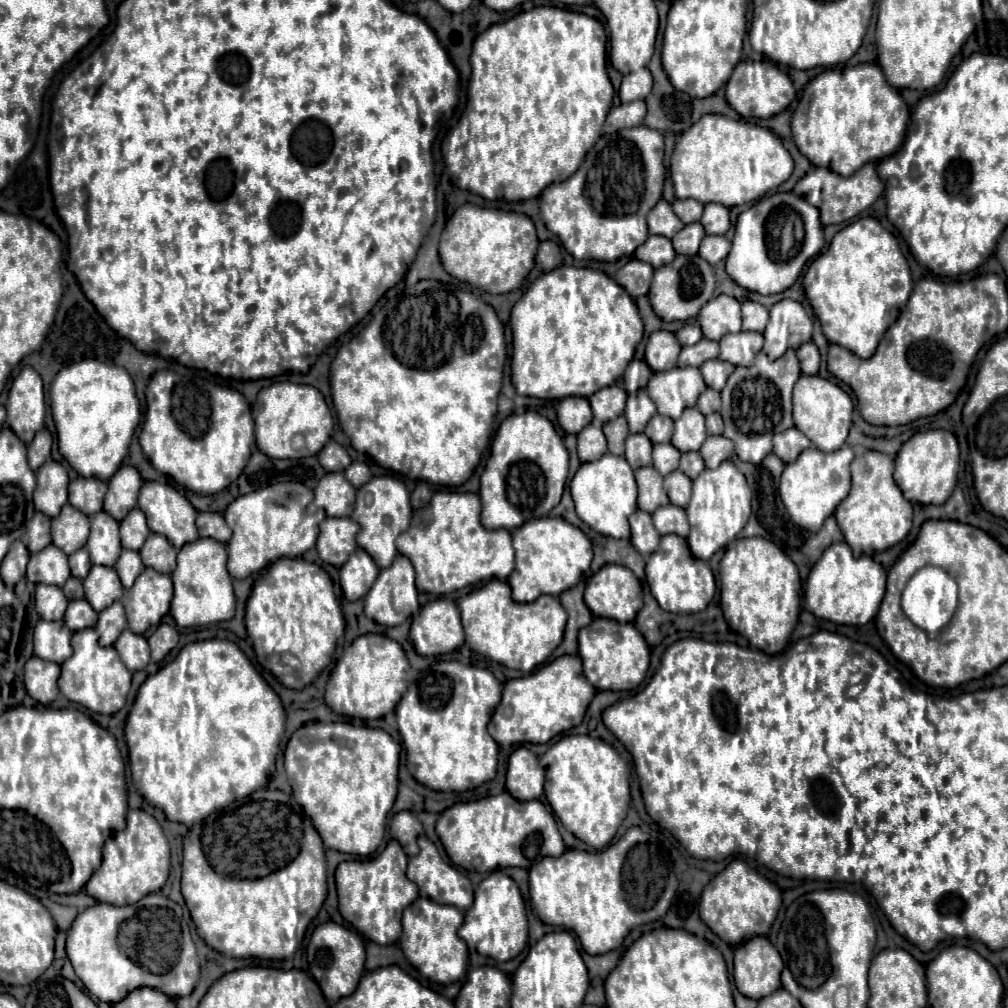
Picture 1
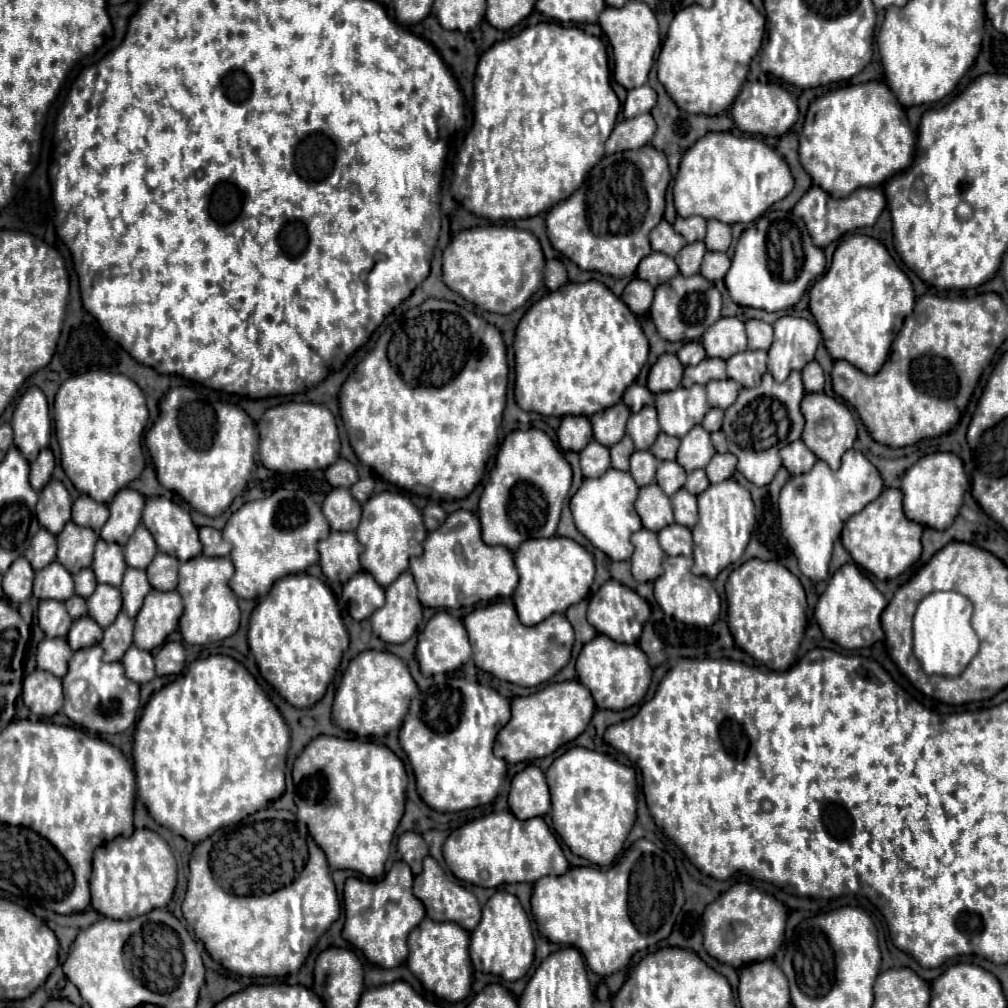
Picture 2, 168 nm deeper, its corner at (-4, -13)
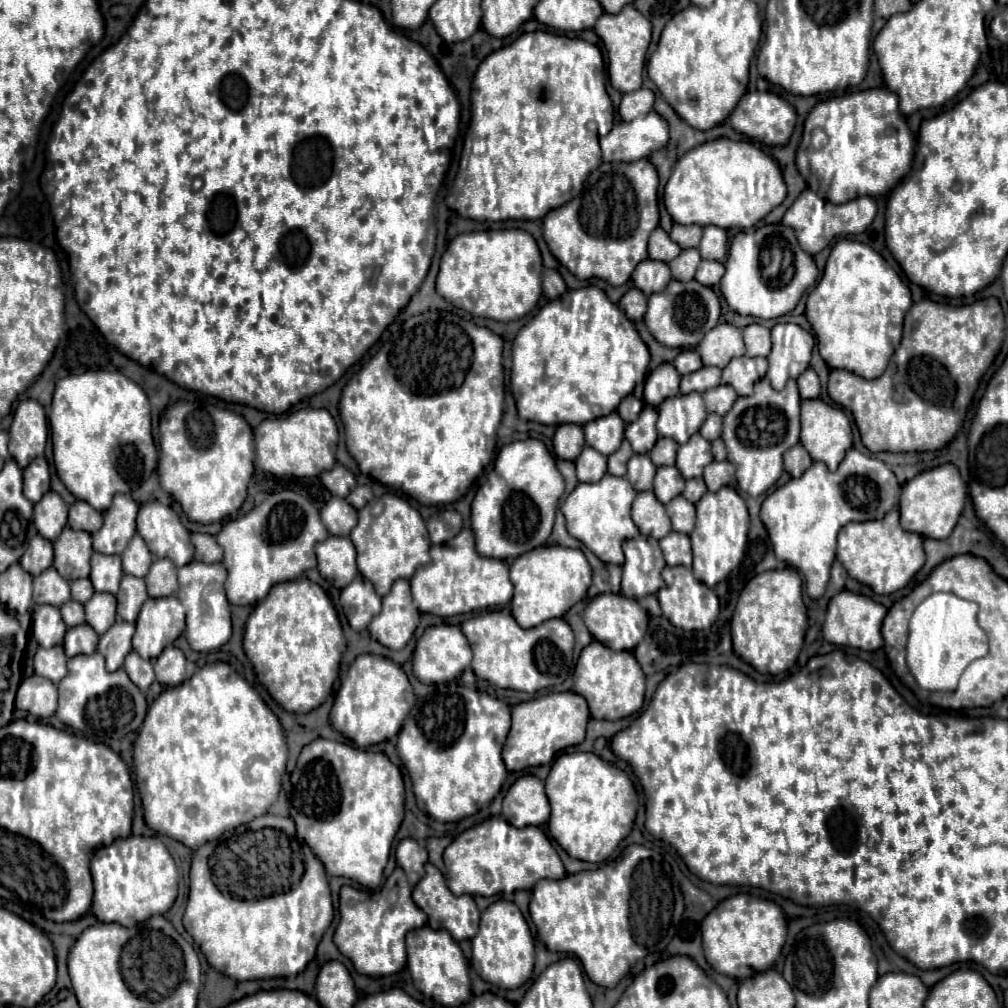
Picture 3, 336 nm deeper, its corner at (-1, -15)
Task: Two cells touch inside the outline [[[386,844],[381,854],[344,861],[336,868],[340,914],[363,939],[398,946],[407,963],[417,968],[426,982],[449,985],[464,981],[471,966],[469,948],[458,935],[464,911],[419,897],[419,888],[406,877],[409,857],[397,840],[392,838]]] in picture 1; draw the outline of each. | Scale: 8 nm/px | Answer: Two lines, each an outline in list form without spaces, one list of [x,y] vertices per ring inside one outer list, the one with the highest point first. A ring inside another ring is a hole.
[[[392,838],[386,844],[381,854],[362,858],[361,860],[341,862],[335,870],[335,884],[336,891],[338,891],[339,912],[350,928],[355,929],[362,935],[363,939],[370,940],[375,944],[398,946],[399,938],[401,937],[401,915],[403,910],[409,904],[412,904],[413,900],[418,899],[419,888],[406,877],[407,860],[409,860],[409,857],[405,854],[400,843]]]
[[[418,897],[409,904],[401,915],[401,937],[398,948],[407,958],[407,963],[420,972],[426,982],[442,985],[464,981],[467,971],[468,955],[471,956],[468,946],[460,939],[458,930],[464,923],[464,911],[456,906],[438,904],[427,897]]]

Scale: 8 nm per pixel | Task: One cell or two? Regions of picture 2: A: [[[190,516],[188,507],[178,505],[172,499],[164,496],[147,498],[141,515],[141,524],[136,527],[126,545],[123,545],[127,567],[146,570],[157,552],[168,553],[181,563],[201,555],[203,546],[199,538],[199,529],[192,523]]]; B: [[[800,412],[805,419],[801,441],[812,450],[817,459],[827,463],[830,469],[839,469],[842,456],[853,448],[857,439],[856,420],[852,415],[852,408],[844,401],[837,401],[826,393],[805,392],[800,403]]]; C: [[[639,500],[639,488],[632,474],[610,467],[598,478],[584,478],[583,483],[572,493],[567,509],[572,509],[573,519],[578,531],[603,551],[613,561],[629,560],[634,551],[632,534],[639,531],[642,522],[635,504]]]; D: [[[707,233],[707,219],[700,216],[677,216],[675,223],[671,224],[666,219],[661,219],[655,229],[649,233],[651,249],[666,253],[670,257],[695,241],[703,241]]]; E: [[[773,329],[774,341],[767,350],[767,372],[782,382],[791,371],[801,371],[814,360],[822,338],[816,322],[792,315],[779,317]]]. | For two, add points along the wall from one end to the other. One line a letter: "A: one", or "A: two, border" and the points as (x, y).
A: two, border (141, 524), (151, 534), (159, 551)
B: one
C: one
D: two, border (673, 224), (672, 227), (687, 243)
E: one

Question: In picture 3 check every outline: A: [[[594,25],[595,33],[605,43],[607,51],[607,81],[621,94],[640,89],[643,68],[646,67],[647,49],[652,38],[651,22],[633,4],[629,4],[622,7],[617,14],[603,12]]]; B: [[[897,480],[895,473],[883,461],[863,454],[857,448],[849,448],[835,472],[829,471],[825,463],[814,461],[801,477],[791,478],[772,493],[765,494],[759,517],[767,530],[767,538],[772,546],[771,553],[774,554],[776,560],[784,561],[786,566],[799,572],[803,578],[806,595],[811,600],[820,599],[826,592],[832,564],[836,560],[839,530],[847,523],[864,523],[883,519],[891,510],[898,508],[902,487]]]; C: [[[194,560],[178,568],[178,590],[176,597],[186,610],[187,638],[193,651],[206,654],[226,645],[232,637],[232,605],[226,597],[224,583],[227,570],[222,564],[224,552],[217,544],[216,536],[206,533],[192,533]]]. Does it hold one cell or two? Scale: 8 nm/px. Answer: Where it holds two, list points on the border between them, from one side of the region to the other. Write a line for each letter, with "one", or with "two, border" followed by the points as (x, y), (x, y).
A: one
B: one
C: two, border (193, 560), (209, 563), (221, 562)

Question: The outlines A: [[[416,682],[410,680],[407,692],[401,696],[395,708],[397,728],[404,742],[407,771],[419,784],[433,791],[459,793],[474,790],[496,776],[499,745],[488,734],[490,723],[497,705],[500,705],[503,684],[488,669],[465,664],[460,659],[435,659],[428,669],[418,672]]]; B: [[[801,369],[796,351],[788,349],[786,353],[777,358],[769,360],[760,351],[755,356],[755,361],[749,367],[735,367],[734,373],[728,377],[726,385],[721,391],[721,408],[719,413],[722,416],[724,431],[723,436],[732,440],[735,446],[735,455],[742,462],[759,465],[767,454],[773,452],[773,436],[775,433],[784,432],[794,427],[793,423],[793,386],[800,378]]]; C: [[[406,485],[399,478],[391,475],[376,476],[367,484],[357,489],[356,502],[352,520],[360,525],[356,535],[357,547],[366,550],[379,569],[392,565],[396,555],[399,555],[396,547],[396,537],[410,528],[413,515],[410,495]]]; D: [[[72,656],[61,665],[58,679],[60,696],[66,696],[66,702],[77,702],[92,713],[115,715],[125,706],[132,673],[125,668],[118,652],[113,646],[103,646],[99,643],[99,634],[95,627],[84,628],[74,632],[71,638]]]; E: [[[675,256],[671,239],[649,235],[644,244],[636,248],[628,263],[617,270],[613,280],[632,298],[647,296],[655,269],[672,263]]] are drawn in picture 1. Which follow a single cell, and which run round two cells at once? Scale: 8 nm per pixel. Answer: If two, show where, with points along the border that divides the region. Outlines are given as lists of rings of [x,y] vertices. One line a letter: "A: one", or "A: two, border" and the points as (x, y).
A: one
B: one
C: one
D: one
E: two, border (632, 258), (635, 257), (643, 260), (655, 268)

